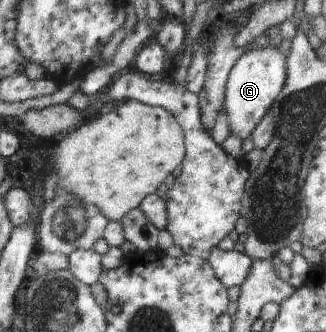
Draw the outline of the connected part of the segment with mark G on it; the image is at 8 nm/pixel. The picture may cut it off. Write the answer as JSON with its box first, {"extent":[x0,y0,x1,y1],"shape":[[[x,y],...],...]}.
{"extent":[224,46,287,141],"shape":[[[277,46],[265,48],[247,48],[228,74],[224,92],[225,114],[229,121],[230,134],[235,134],[242,141],[251,136],[253,129],[269,112],[271,105],[283,88],[287,76],[286,57],[281,54]]]}

